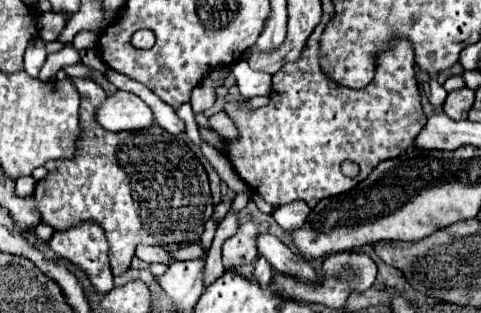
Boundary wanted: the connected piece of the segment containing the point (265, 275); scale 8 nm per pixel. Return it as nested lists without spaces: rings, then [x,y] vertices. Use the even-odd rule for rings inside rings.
[[[258,257],[256,269],[254,269],[254,279],[266,287],[272,281],[272,277],[274,277],[274,267],[270,267],[270,263],[266,259]]]

